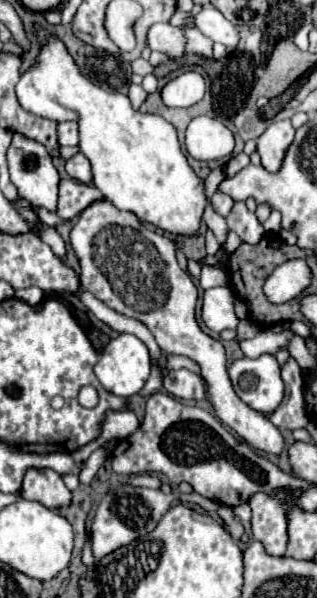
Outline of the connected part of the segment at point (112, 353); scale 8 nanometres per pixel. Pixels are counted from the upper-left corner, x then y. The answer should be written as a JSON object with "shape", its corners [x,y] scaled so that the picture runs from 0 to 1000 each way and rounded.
{"shape":[[[375,559],[331,579],[319,602],[300,609],[300,629],[363,662],[407,666],[445,656],[470,632],[464,579],[420,559]]]}

